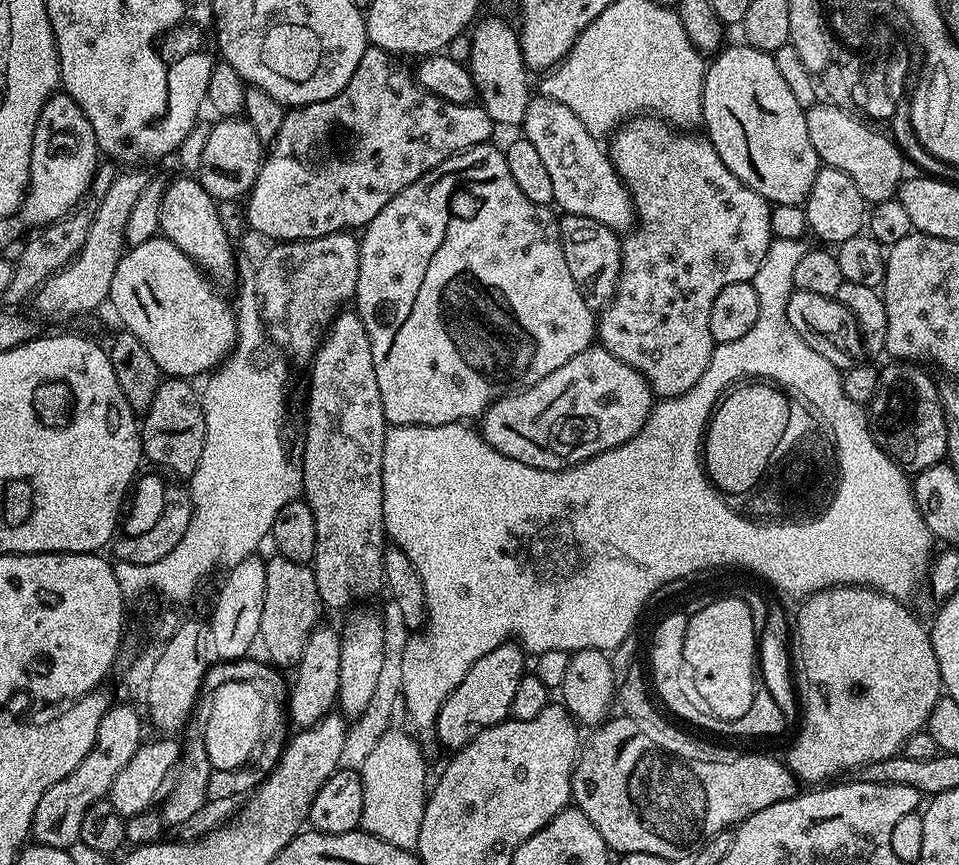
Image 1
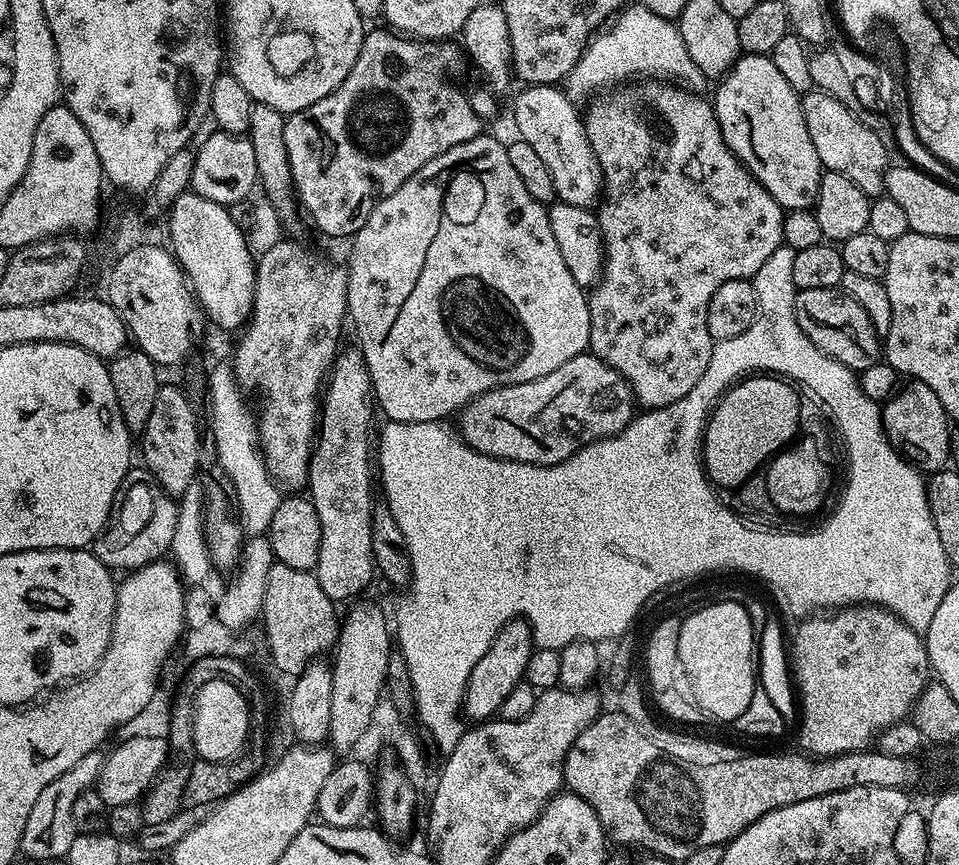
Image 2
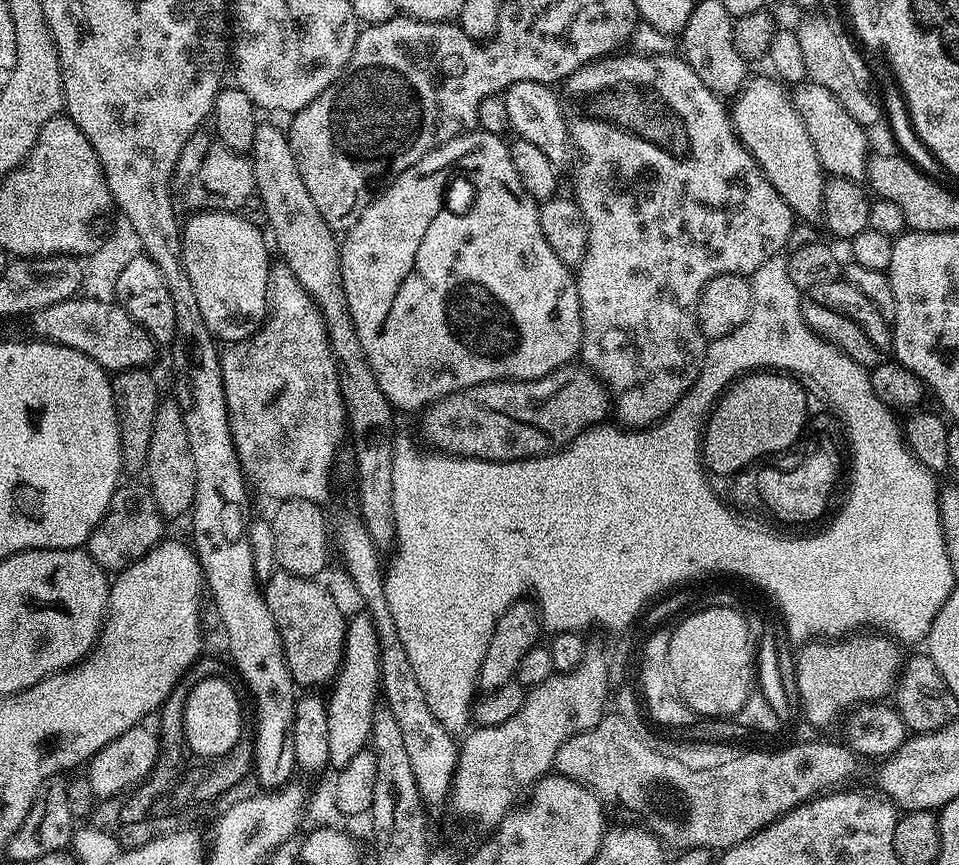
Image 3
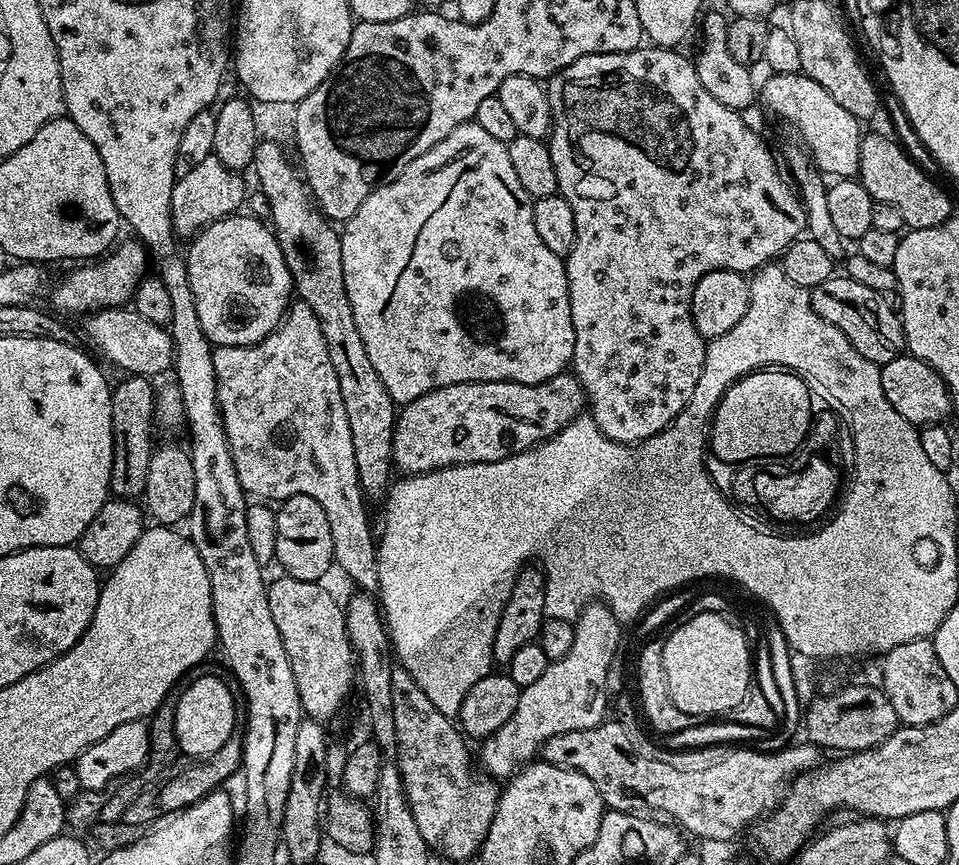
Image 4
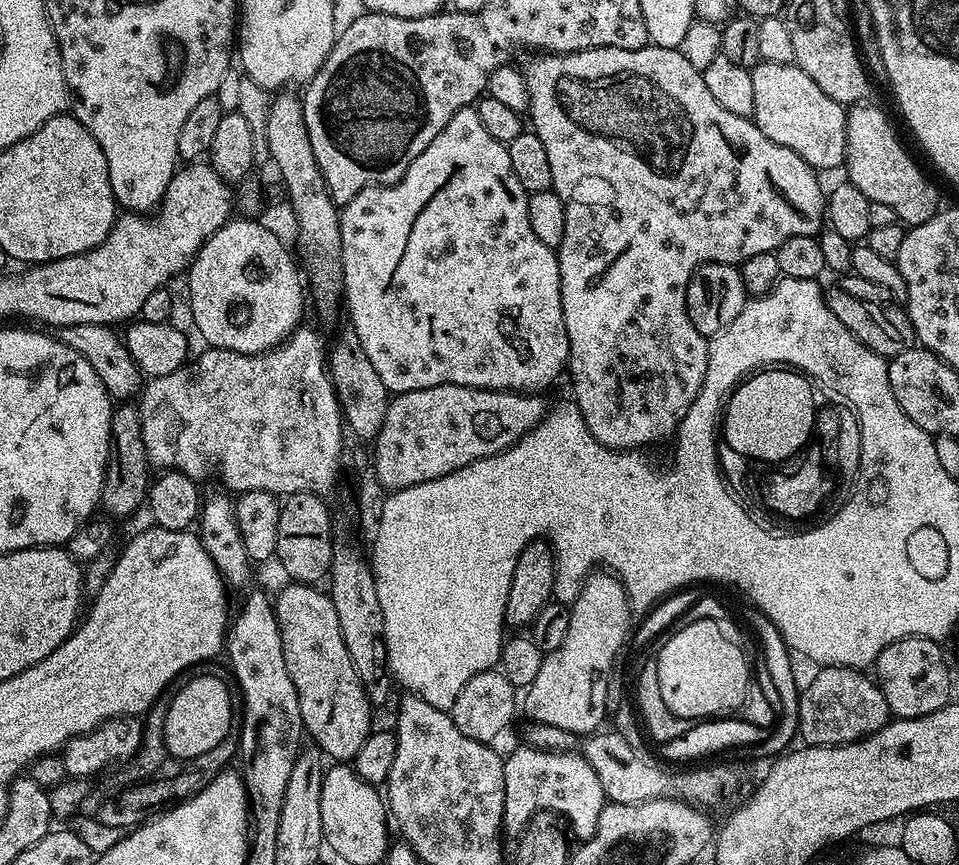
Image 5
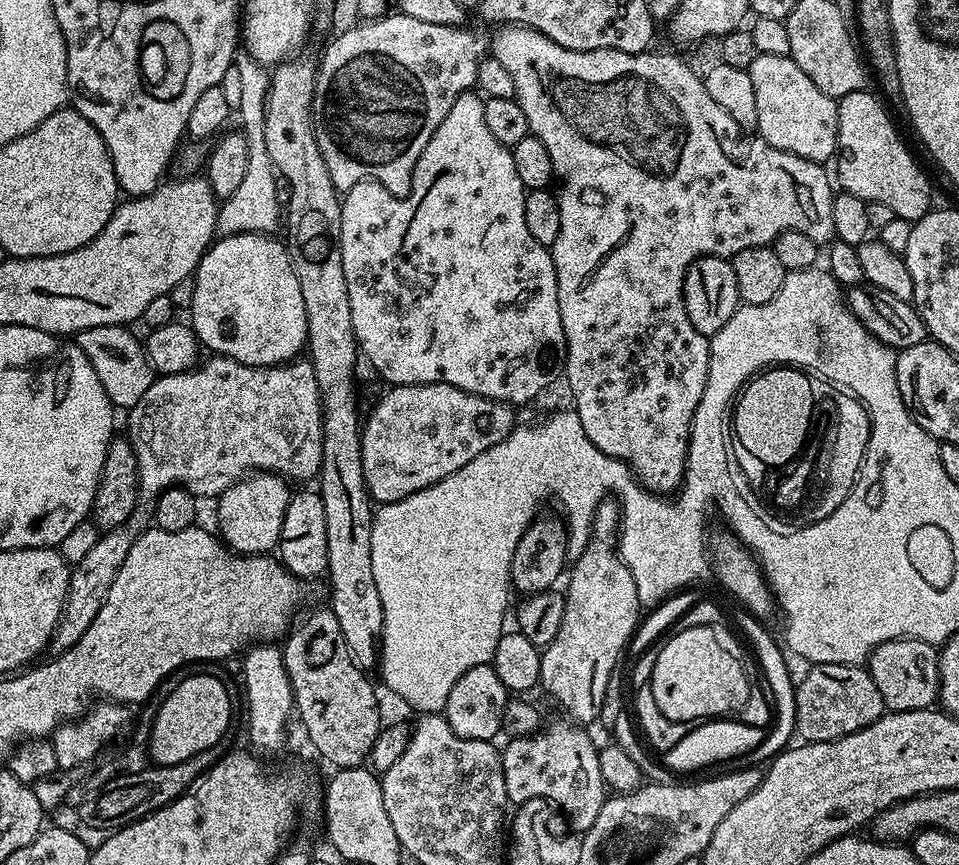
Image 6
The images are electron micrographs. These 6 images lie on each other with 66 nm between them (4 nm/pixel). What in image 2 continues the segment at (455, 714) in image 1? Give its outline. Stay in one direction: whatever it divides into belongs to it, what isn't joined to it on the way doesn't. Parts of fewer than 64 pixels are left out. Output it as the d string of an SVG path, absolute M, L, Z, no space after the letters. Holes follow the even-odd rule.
M521 618L506 622L506 626L502 626L502 630L494 638L490 650L486 650L482 658L478 658L478 666L470 670L470 678L464 691L463 715L469 721L472 719L472 722L487 722L493 719L499 713L502 702L506 702L510 690L514 690L514 686L524 680L524 671L533 651L532 628L528 621Z

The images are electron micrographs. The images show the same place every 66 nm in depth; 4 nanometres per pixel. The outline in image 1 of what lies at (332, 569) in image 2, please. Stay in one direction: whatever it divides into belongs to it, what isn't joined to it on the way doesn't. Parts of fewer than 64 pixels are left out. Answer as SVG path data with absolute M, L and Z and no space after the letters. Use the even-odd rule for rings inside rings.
M355 310L336 313L310 361L311 368L312 373L308 376L308 409L304 412L304 457L298 460L304 483L302 499L314 514L314 571L321 605L325 609L348 610L371 601L371 596L384 588L386 533L382 510L382 454L389 430L382 410L382 394L378 394L370 338Z

